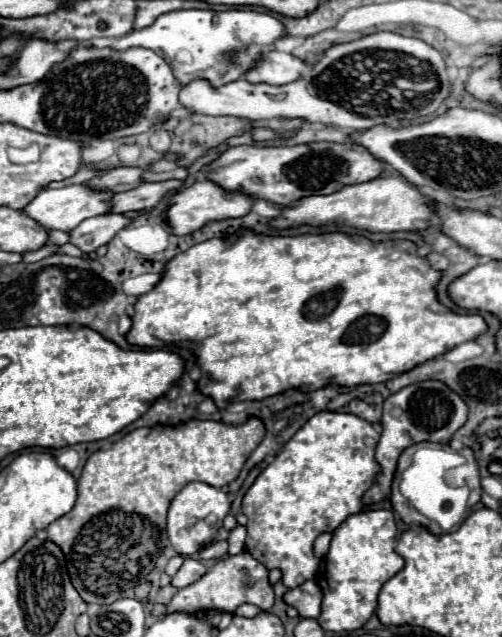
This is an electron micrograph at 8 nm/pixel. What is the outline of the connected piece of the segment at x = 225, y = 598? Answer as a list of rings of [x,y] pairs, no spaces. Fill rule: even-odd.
[[[241,553],[241,555],[229,555],[227,559],[217,561],[213,569],[209,569],[207,575],[203,575],[197,583],[179,589],[177,595],[171,599],[167,605],[167,613],[175,611],[187,611],[189,615],[197,613],[209,613],[209,611],[219,611],[219,613],[235,613],[239,605],[251,603],[257,605],[261,611],[269,611],[273,607],[275,595],[273,587],[267,581],[267,569],[251,555],[251,553]]]

